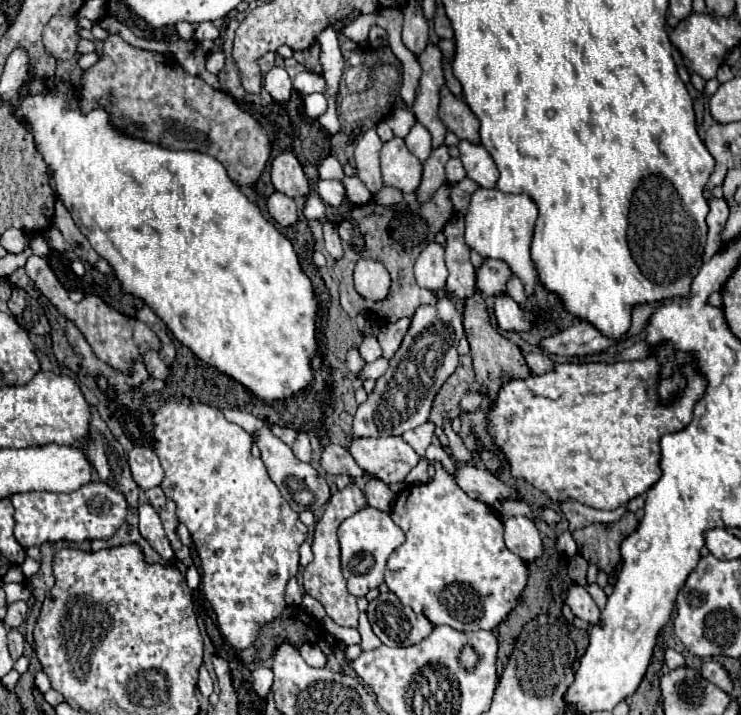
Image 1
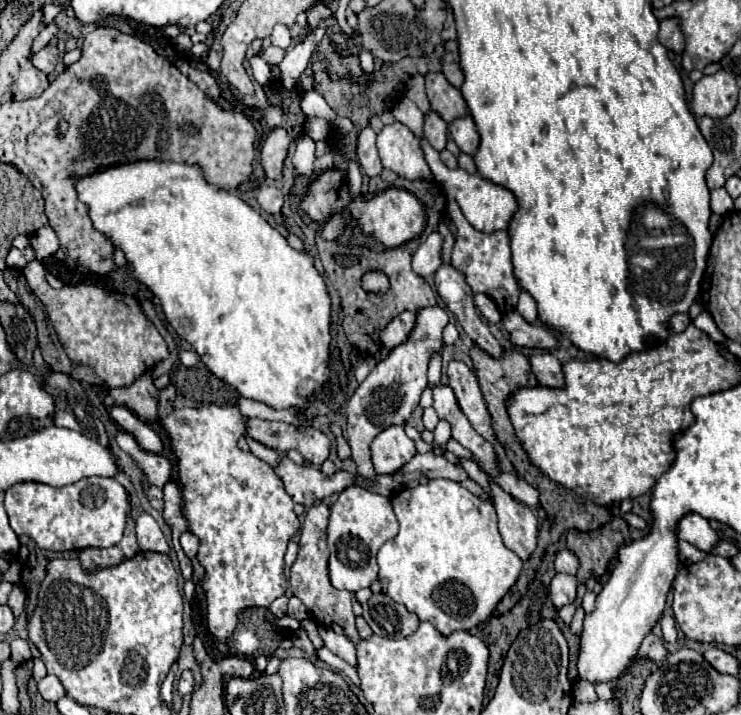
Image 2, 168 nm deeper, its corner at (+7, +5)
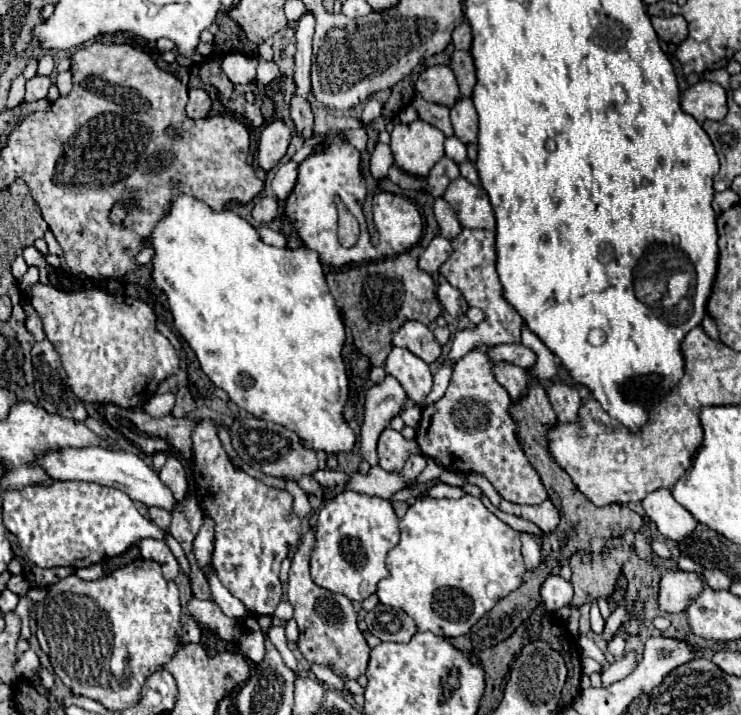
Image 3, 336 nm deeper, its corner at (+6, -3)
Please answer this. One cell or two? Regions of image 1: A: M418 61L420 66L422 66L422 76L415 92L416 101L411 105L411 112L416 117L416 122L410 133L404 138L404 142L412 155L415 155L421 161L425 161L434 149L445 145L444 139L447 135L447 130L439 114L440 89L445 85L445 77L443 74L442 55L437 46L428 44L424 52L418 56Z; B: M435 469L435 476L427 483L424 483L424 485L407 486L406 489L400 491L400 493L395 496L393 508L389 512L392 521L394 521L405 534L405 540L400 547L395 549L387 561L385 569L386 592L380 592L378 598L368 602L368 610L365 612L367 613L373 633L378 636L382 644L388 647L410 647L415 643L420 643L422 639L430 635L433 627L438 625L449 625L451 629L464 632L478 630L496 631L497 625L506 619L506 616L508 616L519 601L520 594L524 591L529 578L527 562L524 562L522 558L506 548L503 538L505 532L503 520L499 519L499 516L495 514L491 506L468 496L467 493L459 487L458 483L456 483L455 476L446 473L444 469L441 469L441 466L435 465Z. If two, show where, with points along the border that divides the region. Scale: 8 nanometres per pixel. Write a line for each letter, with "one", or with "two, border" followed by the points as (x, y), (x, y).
A: two, border (416, 122), (418, 121), (428, 131), (430, 146), (433, 149)
B: two, border (387, 590), (403, 604), (410, 606), (417, 613), (423, 614), (434, 625)

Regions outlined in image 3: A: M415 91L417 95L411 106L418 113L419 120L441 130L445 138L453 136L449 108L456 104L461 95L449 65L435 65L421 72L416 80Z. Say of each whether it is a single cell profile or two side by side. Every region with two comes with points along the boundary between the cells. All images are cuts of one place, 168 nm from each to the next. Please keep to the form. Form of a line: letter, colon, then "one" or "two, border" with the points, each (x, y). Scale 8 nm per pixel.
A: two, border (417, 95), (419, 94), (427, 101), (443, 104), (448, 109)

